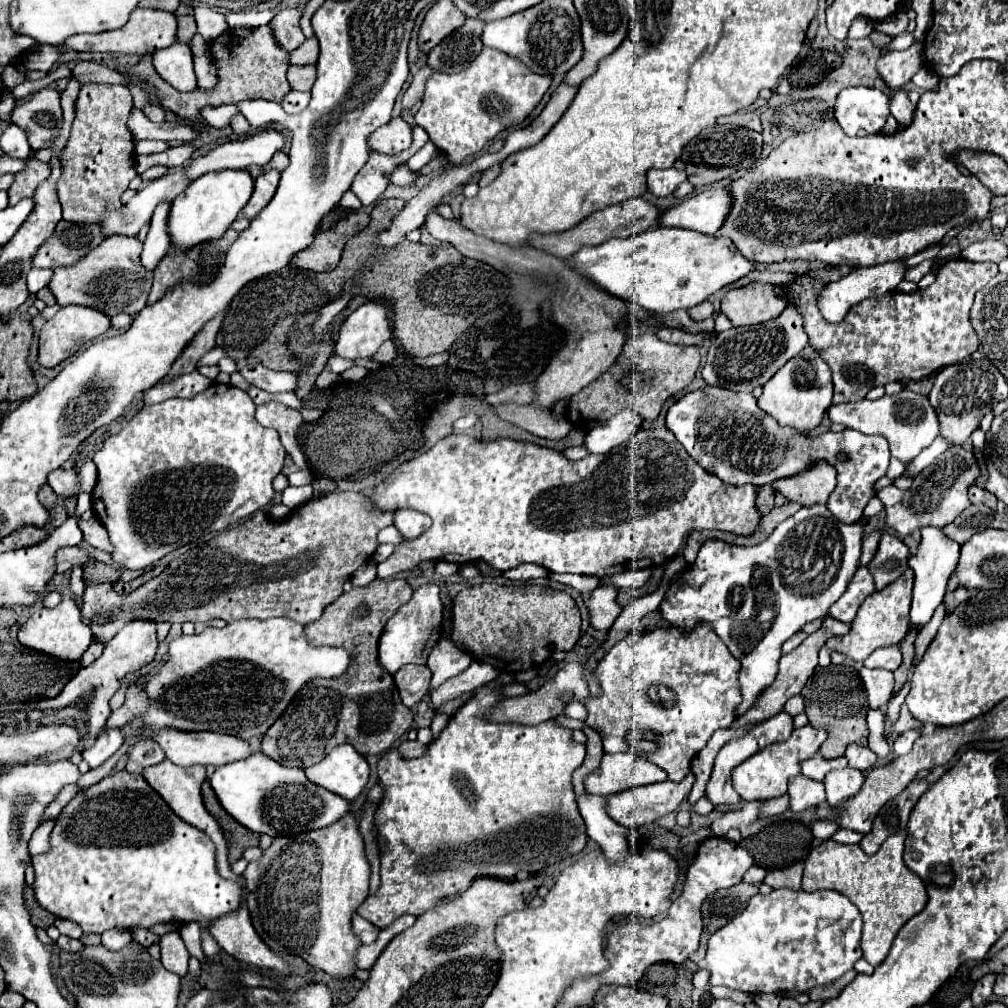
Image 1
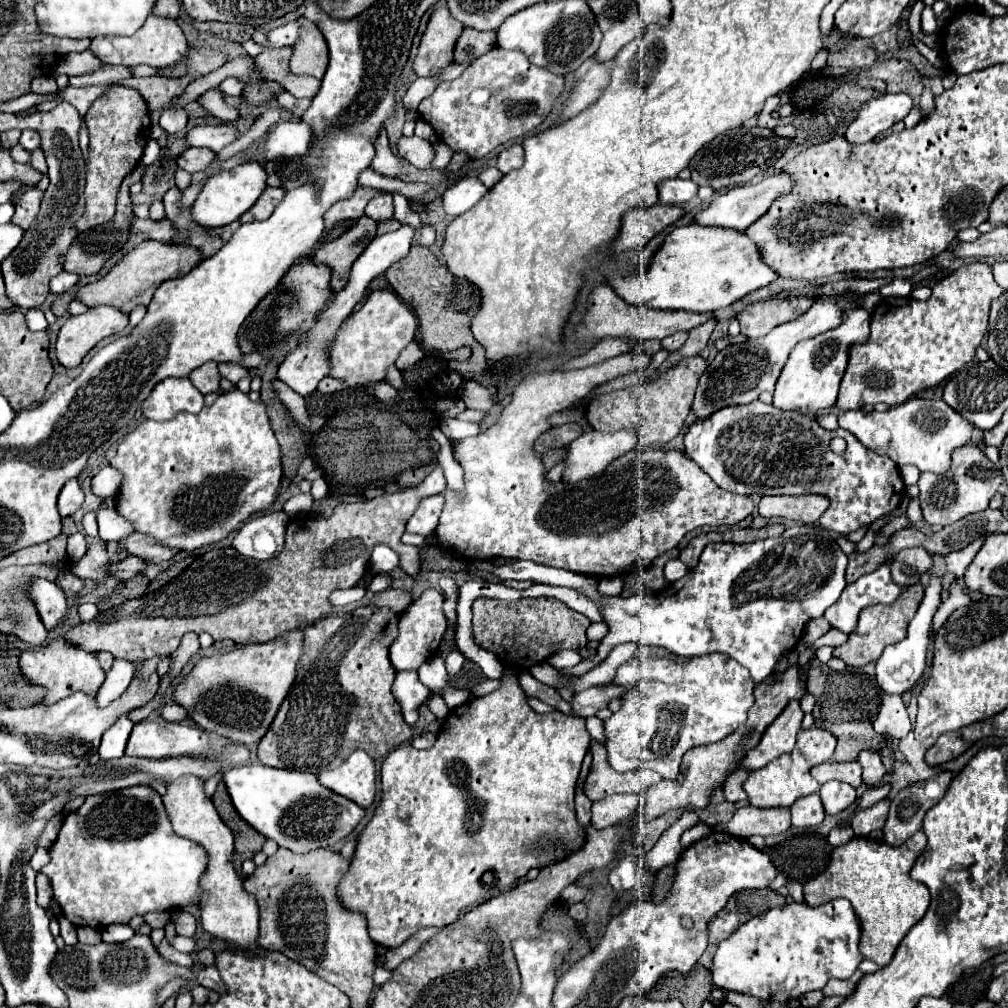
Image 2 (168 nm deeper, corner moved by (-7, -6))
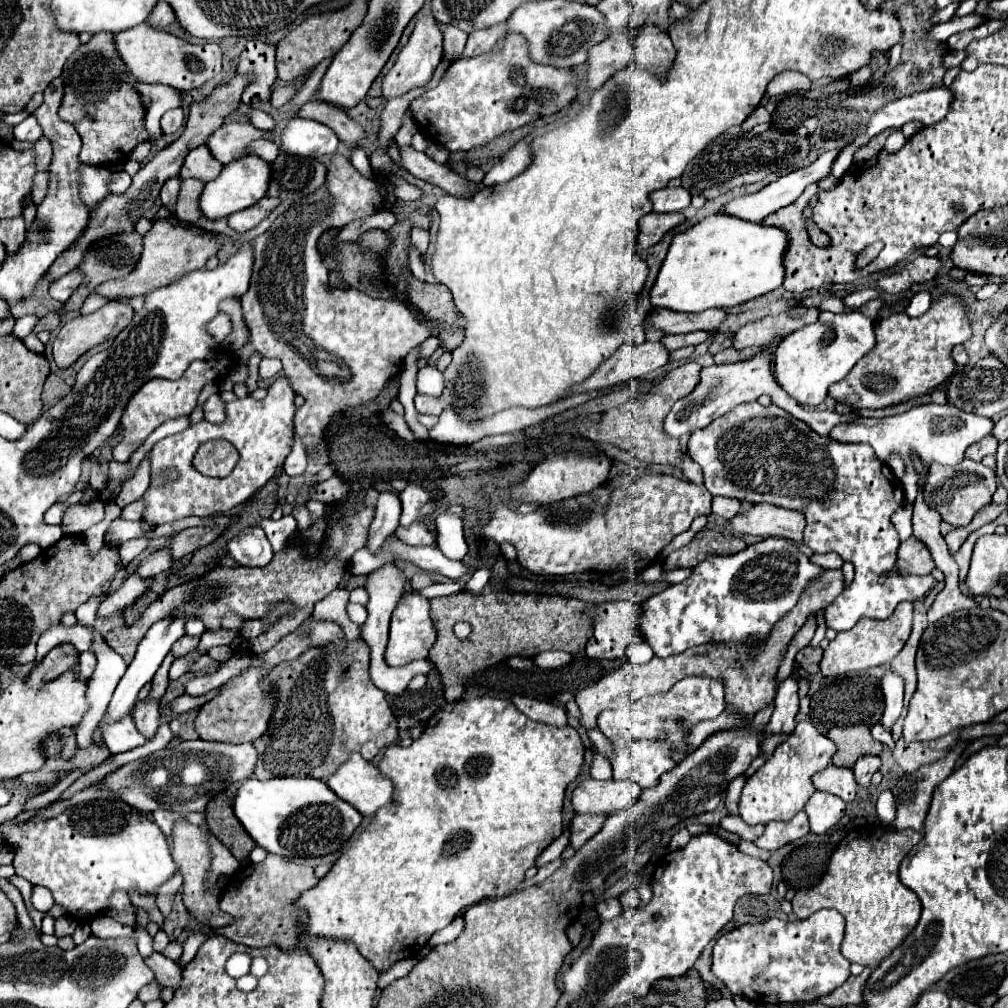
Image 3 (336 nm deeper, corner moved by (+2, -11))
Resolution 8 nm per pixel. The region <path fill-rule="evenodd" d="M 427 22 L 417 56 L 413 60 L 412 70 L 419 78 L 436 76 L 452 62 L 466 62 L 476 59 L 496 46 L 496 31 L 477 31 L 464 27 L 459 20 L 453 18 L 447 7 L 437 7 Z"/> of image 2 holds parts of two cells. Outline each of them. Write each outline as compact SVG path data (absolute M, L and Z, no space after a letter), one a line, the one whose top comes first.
M437 7L430 17L413 60L412 70L419 78L436 76L454 62L455 43L464 28L447 7Z
M464 27L455 43L454 61L466 62L476 59L496 46L496 31L477 31Z

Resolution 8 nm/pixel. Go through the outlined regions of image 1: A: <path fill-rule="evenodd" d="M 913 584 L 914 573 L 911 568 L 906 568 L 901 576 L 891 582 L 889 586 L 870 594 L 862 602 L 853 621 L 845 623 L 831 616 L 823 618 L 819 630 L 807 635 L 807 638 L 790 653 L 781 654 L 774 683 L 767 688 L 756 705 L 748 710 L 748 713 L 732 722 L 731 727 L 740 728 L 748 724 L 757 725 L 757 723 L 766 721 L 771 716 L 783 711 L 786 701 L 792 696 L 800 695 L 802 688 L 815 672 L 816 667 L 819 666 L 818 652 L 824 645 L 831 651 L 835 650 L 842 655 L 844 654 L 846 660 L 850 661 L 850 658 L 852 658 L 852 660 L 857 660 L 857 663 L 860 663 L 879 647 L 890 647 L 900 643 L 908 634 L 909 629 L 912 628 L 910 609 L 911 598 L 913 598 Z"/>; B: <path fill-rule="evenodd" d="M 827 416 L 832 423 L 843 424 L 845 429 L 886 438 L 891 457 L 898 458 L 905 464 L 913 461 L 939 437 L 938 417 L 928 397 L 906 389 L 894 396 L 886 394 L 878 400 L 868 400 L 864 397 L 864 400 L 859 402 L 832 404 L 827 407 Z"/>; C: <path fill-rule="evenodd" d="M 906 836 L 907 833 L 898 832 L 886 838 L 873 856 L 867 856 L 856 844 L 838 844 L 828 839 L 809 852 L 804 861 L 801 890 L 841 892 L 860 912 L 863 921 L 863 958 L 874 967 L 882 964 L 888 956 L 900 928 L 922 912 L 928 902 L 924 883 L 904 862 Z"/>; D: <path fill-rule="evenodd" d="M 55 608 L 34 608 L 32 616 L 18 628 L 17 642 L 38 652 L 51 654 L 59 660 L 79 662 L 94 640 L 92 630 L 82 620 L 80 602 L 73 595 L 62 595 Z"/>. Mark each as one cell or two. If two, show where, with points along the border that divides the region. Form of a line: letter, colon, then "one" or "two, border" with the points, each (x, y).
A: two, border (850, 622), (850, 628), (845, 633), (832, 636), (825, 644)
B: one
C: one
D: one

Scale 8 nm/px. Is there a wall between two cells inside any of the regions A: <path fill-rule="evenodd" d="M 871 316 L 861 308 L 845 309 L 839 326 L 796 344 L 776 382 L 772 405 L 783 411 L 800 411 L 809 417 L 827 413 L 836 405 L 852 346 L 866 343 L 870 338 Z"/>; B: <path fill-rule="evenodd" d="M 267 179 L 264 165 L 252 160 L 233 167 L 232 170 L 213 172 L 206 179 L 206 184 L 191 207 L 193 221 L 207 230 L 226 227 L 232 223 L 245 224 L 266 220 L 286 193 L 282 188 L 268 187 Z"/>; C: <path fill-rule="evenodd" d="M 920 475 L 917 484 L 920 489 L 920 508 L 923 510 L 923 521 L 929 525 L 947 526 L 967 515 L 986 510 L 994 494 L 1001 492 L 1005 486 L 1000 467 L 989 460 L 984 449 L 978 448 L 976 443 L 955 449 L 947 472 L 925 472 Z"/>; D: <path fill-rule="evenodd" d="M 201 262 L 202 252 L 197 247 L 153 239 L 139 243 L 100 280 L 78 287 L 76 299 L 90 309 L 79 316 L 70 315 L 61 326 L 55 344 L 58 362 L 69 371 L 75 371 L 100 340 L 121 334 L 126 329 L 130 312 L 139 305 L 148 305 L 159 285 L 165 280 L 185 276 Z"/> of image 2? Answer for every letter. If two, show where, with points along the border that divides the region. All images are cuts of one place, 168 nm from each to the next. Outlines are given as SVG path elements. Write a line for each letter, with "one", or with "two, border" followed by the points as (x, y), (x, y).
A: one
B: two, border (268, 187), (258, 196), (237, 222)
C: one
D: two, border (90, 307), (102, 304), (112, 305), (128, 314)

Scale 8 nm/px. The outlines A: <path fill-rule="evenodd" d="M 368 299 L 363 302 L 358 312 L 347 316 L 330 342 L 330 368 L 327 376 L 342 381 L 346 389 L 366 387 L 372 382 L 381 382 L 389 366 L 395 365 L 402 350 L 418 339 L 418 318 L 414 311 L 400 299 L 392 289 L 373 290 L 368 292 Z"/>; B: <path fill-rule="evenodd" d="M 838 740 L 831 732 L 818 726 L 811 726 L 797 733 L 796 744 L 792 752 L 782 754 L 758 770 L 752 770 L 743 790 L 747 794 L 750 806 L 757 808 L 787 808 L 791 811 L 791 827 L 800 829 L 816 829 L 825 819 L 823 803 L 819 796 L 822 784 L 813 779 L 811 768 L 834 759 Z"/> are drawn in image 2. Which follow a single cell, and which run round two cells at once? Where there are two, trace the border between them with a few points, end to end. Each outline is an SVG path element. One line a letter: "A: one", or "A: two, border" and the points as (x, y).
A: one
B: two, border (817, 793), (810, 793), (799, 797), (790, 808)

